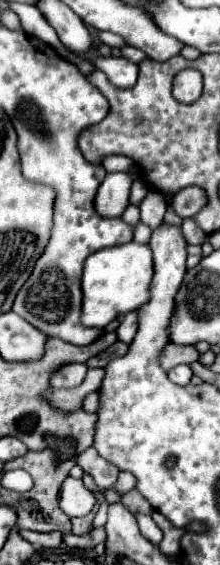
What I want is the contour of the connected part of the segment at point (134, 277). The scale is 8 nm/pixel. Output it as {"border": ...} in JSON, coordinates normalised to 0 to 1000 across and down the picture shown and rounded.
{"border":[[[614,427],[505,441],[459,441],[395,455],[368,490],[368,572],[386,579],[468,582],[486,572],[532,565],[550,554],[614,550],[641,536],[677,529],[677,501],[695,490],[695,462],[677,434],[632,434]]]}

